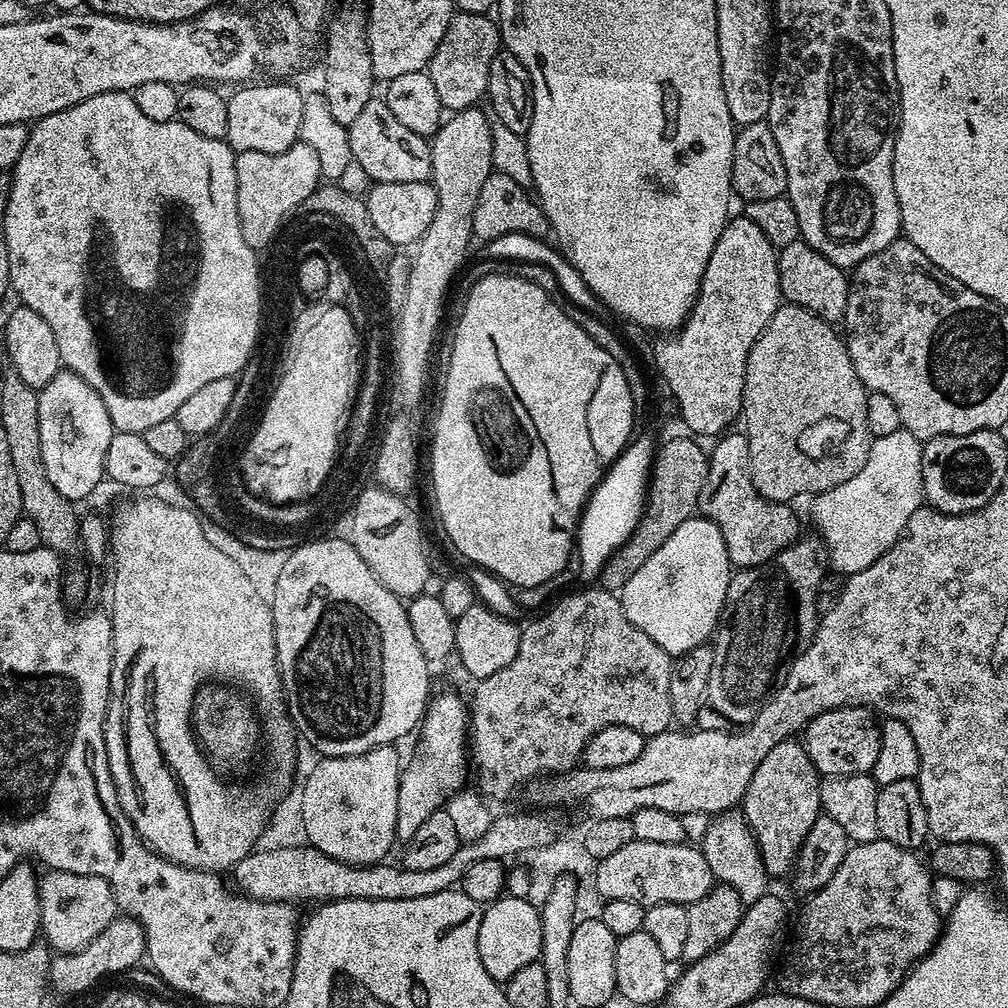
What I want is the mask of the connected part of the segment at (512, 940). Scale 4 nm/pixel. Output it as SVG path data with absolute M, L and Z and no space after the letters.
M509 894L493 900L483 909L478 926L478 954L482 958L482 966L486 966L486 974L503 982L518 974L522 966L539 961L542 950L540 911L525 898Z

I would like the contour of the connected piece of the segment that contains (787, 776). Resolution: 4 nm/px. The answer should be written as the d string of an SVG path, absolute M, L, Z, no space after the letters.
M796 738L778 742L778 746L774 746L774 750L770 750L770 754L766 754L766 758L762 758L762 762L758 762L758 770L754 770L754 778L750 778L750 786L742 801L742 811L749 828L752 829L753 836L756 838L756 845L760 847L760 857L769 877L782 876L786 869L788 871L791 869L792 863L795 861L795 854L803 844L810 826L822 815L820 806L821 779L814 762L808 756L808 749Z

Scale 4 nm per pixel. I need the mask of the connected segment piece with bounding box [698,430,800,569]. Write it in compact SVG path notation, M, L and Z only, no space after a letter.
M729 431L713 444L716 445L708 452L706 482L698 498L699 515L718 526L726 542L728 559L737 569L756 568L785 551L800 524L787 503L767 500L758 494L748 469L748 437L743 431Z

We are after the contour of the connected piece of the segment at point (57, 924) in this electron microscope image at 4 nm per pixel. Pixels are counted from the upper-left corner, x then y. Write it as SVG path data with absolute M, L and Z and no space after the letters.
M48 870L39 882L42 936L57 953L71 954L84 948L118 915L112 888L102 878Z

